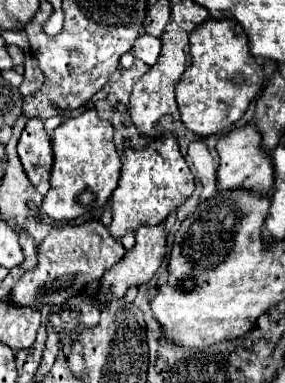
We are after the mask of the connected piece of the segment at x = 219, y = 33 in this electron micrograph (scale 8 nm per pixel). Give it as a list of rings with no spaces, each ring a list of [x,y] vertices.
[[[207,19],[191,31],[189,45],[191,65],[181,75],[181,81],[175,87],[175,97],[181,123],[189,131],[201,137],[209,137],[231,127],[245,115],[249,103],[261,93],[265,77],[261,65],[249,53],[243,27],[235,19]]]

